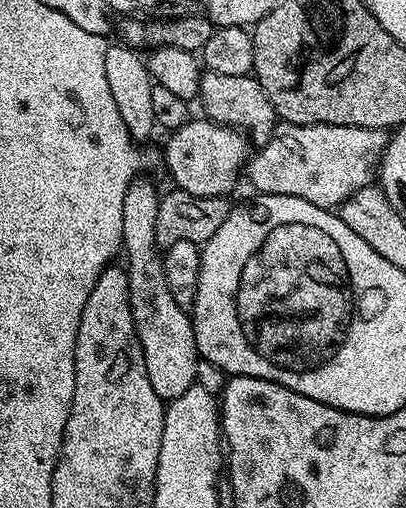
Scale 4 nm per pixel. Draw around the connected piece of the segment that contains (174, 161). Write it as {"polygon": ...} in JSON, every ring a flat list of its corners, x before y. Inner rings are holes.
{"polygon":[[204,116,194,117,183,128,172,131,168,135,169,143,165,146,165,166,173,177,172,185,183,192,191,192,191,196,215,196,223,198,232,195,237,186,237,177,242,177,247,166,247,159,251,154,251,146,244,134,239,130,232,130,229,126,221,126,211,122]]}

